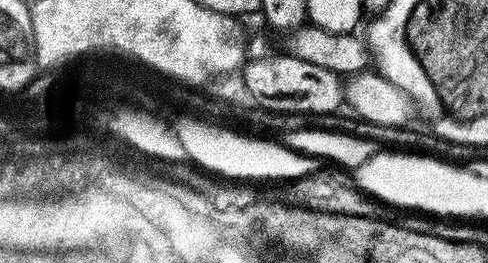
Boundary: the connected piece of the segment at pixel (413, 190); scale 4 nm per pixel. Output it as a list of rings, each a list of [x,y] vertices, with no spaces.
[[[393,152],[390,155],[374,155],[366,164],[355,167],[354,182],[357,187],[368,186],[376,194],[394,202],[410,206],[423,206],[431,211],[452,212],[454,206],[439,198],[439,194],[455,191],[458,186],[469,185],[469,174],[463,172],[463,165],[441,160],[436,156],[425,156],[420,152]]]

